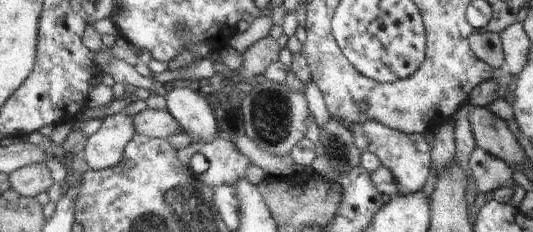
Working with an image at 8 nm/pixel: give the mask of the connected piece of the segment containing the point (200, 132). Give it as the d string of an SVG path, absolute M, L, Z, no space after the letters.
M185 86L165 92L166 111L193 138L209 143L218 138L215 113L207 100Z

